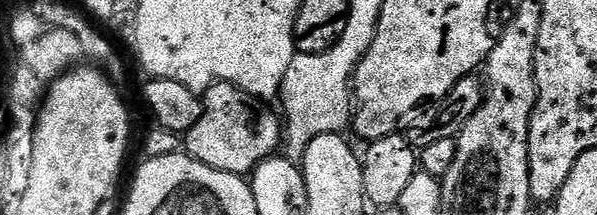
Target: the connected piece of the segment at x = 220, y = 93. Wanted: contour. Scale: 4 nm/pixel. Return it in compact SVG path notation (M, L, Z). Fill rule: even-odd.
M214 83L207 91L202 92L203 112L193 125L185 133L187 139L186 154L196 159L201 165L209 165L209 169L217 169L221 173L233 173L234 175L250 176L255 167L265 159L272 158L275 151L281 147L281 119L278 114L270 111L270 106L264 105L249 93L245 93L239 87L231 83Z

